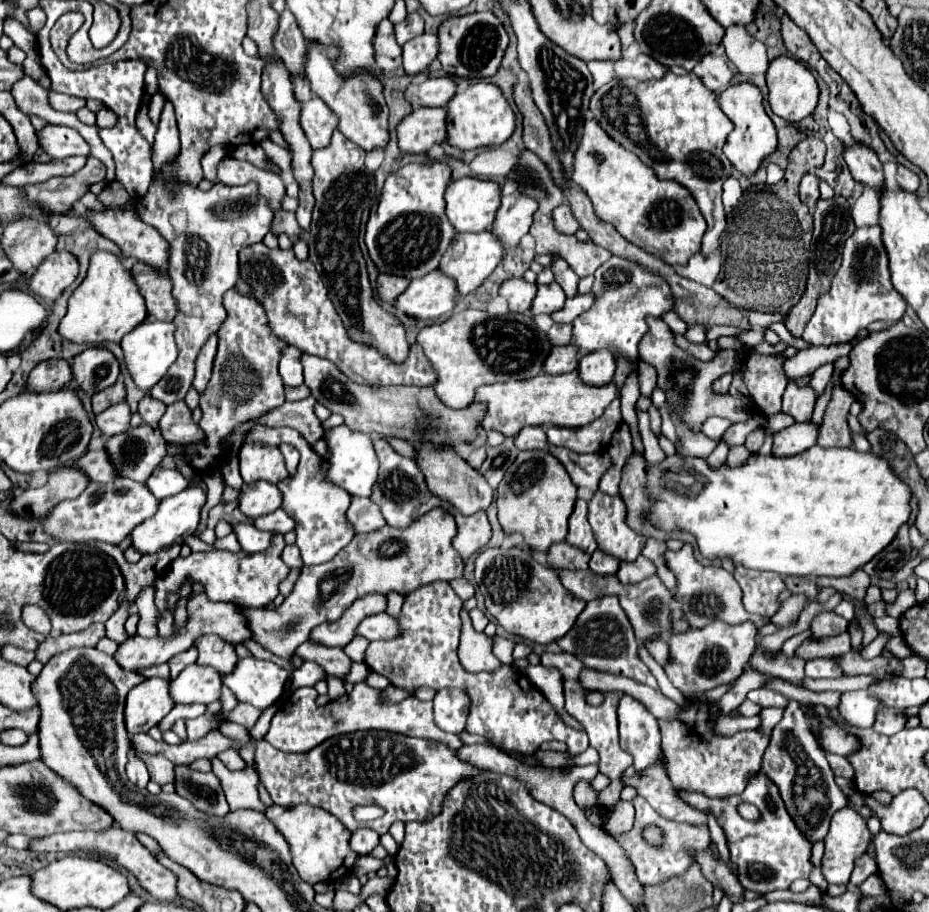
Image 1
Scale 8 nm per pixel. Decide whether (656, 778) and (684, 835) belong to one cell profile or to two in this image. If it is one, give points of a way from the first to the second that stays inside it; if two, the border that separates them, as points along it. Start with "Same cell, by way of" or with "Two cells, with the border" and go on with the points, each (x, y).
Two cells, with the border (638, 796), (645, 798), (645, 801), (652, 806), (659, 814), (659, 817), (694, 826), (707, 825)

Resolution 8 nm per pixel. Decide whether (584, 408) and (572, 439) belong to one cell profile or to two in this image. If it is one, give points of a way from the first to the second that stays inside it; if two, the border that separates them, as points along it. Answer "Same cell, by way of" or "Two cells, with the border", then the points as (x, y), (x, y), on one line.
Two cells, with the border (545, 427), (559, 426), (576, 429), (587, 426), (604, 415), (609, 403), (619, 399)

